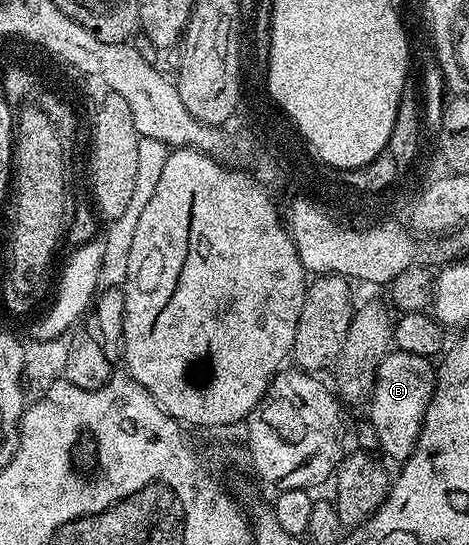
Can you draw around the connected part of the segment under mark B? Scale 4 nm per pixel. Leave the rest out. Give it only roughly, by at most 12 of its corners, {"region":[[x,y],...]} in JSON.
{"region":[[396,349],[377,370],[367,418],[384,454],[417,448],[437,371]]}

